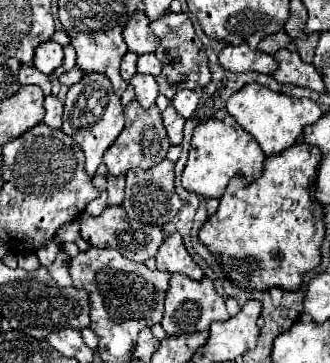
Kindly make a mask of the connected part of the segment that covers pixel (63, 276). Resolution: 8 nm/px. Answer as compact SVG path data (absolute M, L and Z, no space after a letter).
M60 243L59 246L60 251L48 270L49 274L52 276L53 280L55 280L58 286L67 287L72 285L72 280L69 276L67 268L70 257L63 250L63 243Z

